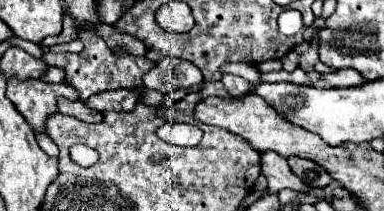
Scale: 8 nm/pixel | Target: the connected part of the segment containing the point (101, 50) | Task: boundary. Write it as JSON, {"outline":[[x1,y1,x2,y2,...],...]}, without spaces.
{"outline":[[82,30,78,36,84,42,84,50,80,54,52,54,52,58,44,58,50,66,60,66,66,70,66,82,74,86,80,92,80,100,88,100,92,94,102,90,116,90,116,88,128,88,134,90,142,86,142,76,154,66,148,58,134,58,134,56,116,56,102,38,98,38,94,32]]}

